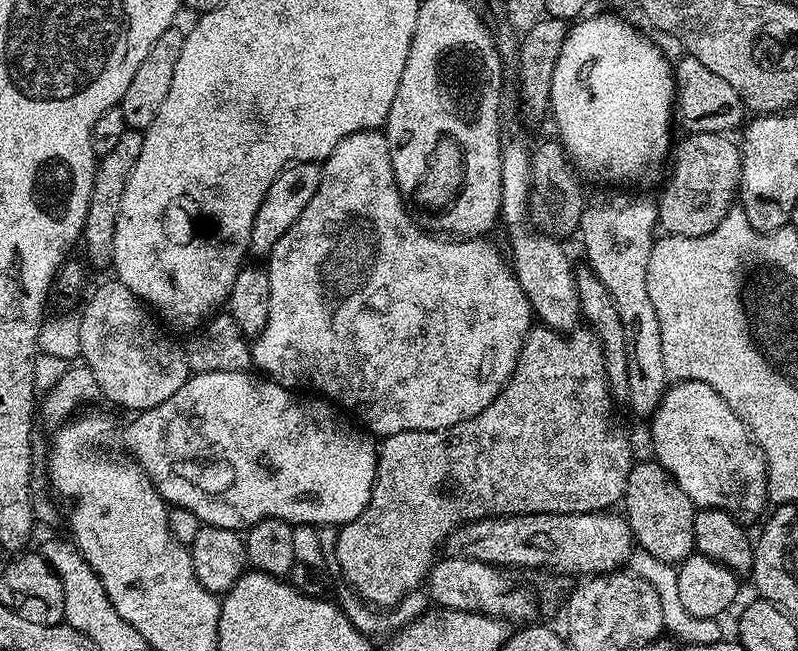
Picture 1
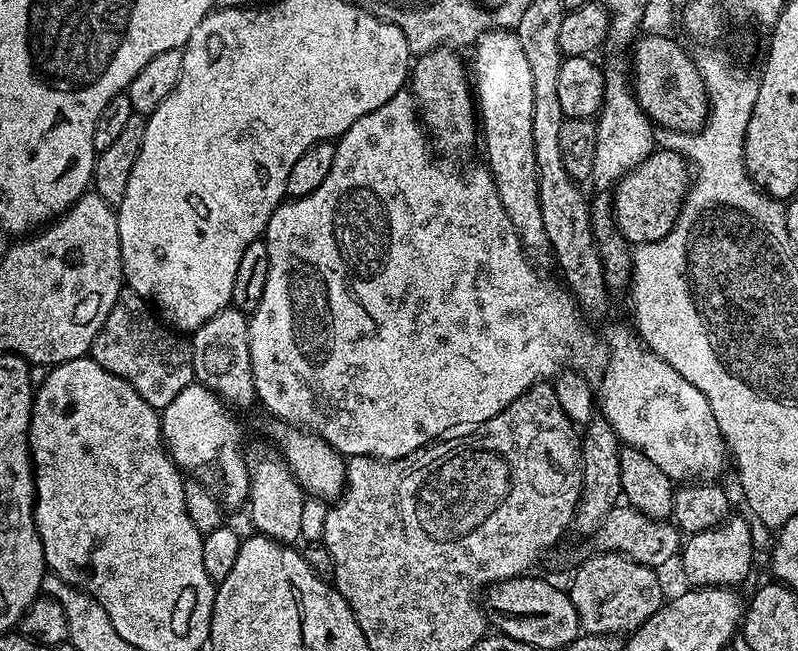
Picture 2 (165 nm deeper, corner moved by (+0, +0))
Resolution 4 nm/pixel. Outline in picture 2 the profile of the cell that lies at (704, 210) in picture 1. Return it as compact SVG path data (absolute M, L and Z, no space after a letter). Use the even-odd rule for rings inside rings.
M672 148L654 150L634 170L630 170L611 197L616 230L632 246L656 246L670 230L680 213L690 183L690 164Z

